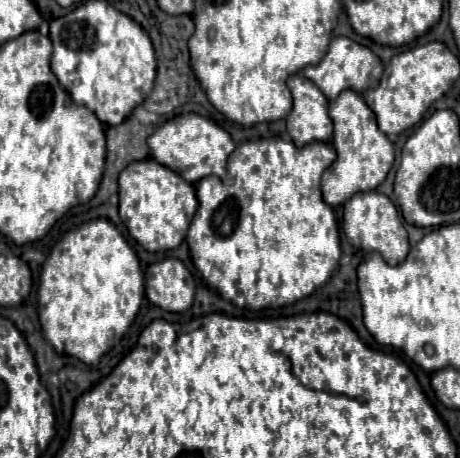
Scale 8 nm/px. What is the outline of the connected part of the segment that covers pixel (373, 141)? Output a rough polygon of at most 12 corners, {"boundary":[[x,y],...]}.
{"boundary":[[362,95],[330,103],[338,159],[322,175],[322,197],[342,205],[376,189],[394,163]]}

